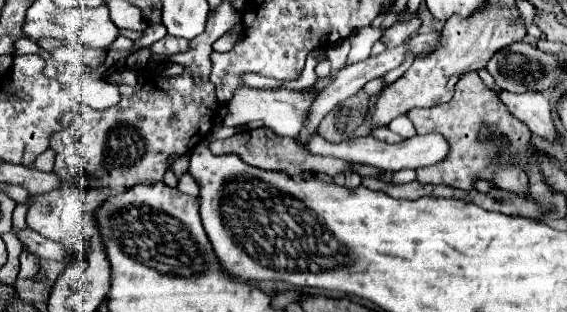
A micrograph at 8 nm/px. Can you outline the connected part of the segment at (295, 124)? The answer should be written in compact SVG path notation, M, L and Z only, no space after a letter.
M337 72L331 73L328 77L320 77L316 79L316 83L312 87L306 89L298 89L298 91L278 91L278 89L252 89L252 87L242 87L234 93L234 99L228 103L228 117L225 117L221 126L236 127L238 125L246 125L254 119L264 121L264 125L268 129L272 129L276 135L280 137L290 137L298 143L300 139L300 131L304 129L304 123L310 115L310 107L314 103L314 99L336 79Z

